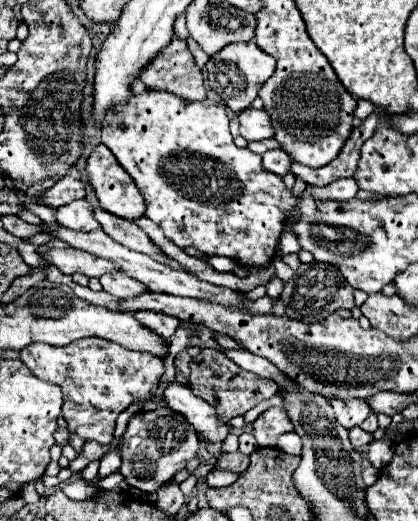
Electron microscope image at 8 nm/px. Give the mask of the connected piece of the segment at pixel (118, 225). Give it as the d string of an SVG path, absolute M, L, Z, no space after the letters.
M95 208L95 220L101 224L101 228L113 238L113 240L119 240L119 244L123 244L125 248L131 248L135 252L141 252L141 254L147 254L151 256L153 260L173 268L173 270L185 270L179 262L175 262L173 258L165 256L161 252L159 246L155 246L151 242L151 238L135 224L135 222L129 222L129 220L119 220L117 216L111 216L109 212L103 212L103 208Z

